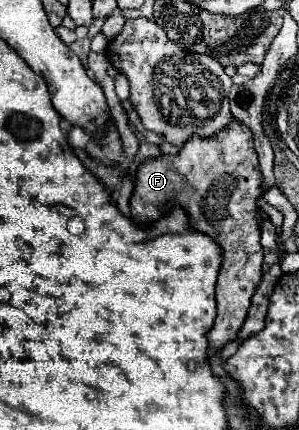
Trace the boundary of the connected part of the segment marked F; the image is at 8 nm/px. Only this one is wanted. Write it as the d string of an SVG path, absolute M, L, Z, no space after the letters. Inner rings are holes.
M237 119L211 137L193 135L177 155L145 159L137 169L131 195L133 221L145 225L161 217L171 205L181 205L191 215L191 225L211 235L225 251L217 279L217 321L209 331L211 351L237 337L261 281L263 247L259 245L261 215L257 201L263 193L263 173L253 145L253 131Z

